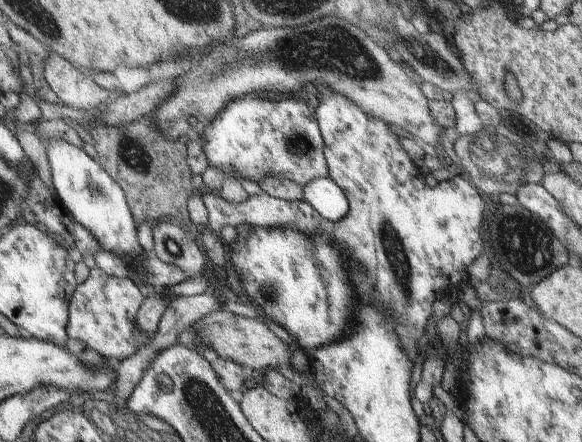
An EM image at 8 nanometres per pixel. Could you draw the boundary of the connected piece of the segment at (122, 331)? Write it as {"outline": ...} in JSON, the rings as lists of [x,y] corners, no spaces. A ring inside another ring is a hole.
{"outline":[[[91,264],[86,281],[78,285],[70,300],[70,326],[68,334],[76,340],[82,340],[100,354],[123,361],[146,346],[149,340],[136,324],[136,318],[146,299],[146,290],[130,277],[118,277]]]}

